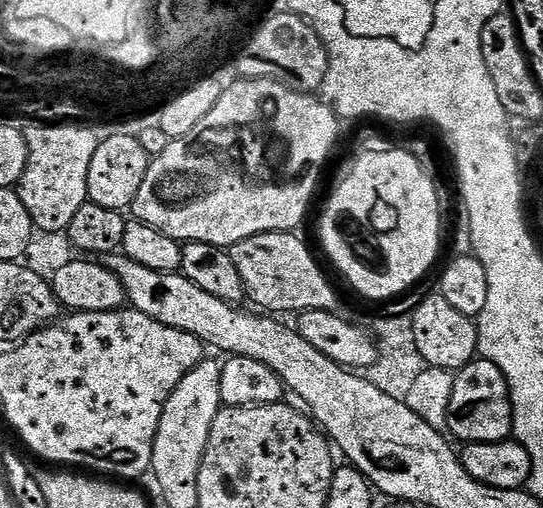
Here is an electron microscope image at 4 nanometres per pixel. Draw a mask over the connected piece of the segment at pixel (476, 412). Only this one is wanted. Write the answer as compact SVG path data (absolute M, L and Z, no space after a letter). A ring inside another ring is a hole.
M478 357L456 372L453 379L454 389L447 406L446 425L448 434L458 444L498 443L513 435L513 402L507 377L503 377L499 365Z

